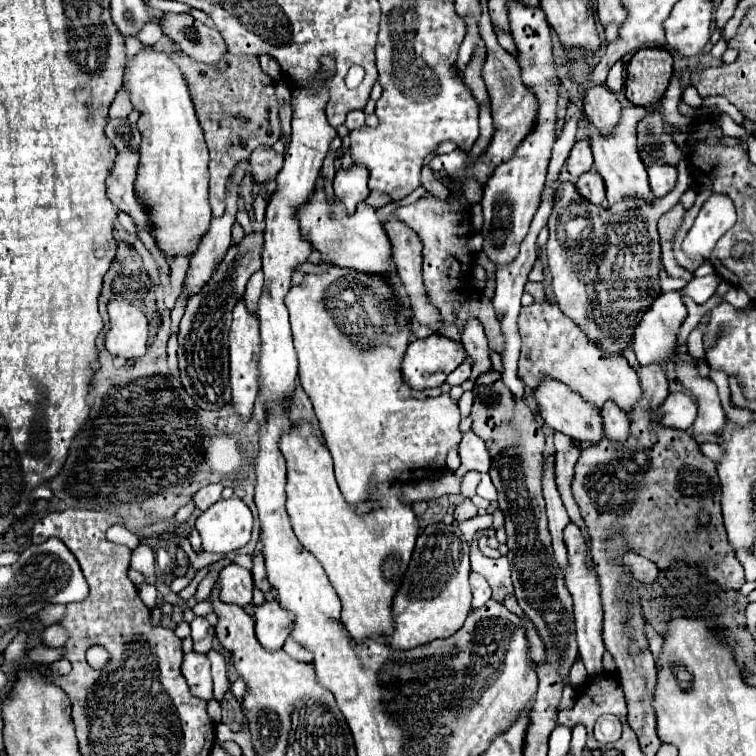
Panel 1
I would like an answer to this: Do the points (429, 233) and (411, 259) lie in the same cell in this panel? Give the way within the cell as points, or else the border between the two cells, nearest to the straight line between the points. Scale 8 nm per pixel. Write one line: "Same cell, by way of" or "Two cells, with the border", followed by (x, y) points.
Two cells, with the border (393, 214), (396, 214), (420, 236), (423, 244), (422, 273), (428, 301), (438, 310), (442, 321), (454, 327)

